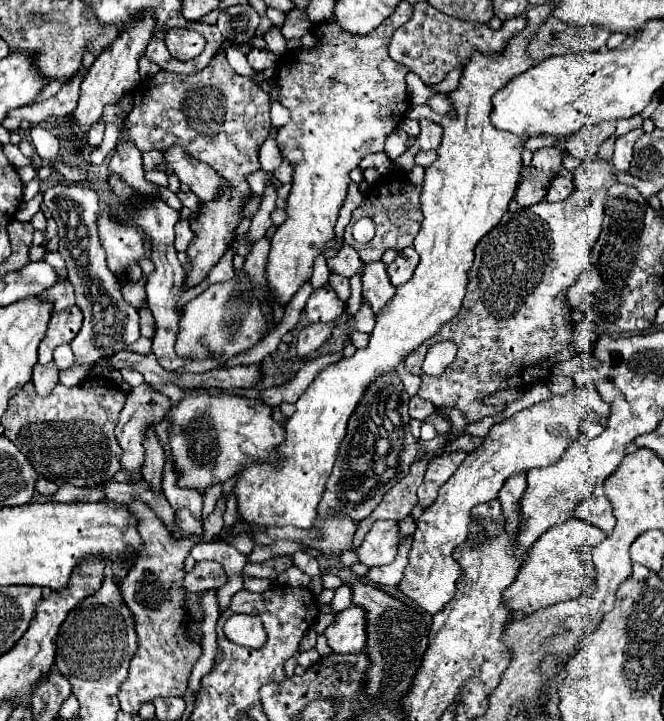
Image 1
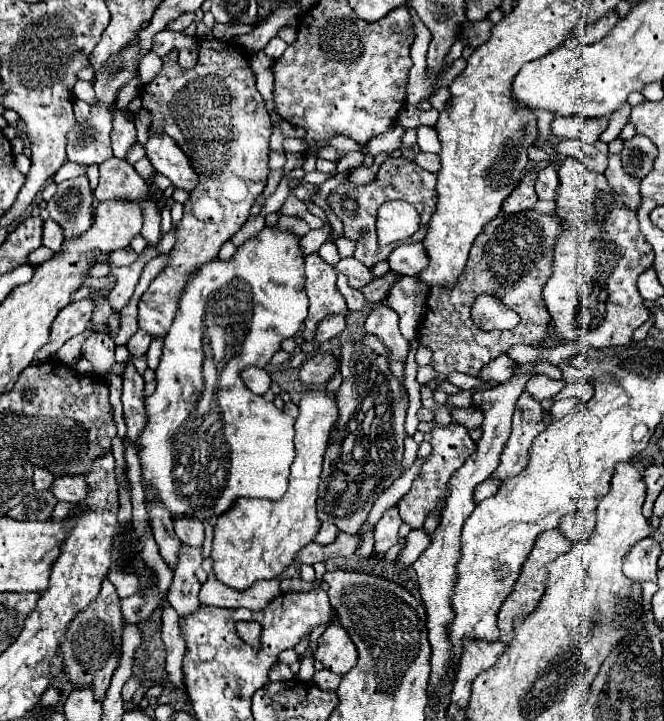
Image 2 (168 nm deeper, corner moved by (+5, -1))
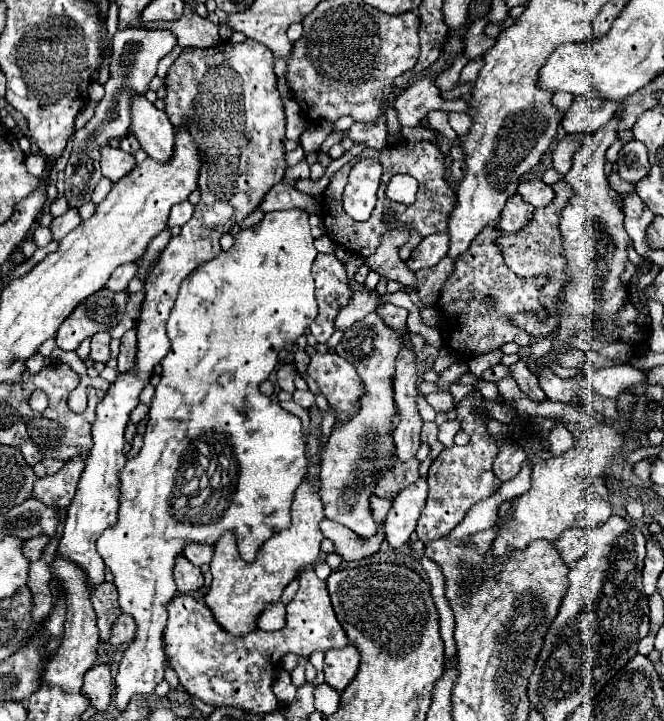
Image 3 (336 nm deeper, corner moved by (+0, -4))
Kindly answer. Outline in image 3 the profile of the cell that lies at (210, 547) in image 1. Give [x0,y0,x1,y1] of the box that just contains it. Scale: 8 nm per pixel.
[33,458,83,508]

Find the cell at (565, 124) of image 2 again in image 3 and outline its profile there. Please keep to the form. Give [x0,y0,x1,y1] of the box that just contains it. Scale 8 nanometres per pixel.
[561,98,617,134]

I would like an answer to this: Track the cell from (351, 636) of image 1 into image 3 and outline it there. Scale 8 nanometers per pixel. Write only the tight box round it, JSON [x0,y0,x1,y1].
[323,644,361,692]

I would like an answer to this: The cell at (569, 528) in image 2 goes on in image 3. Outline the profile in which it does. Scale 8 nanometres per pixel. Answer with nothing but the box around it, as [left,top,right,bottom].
[555,528,585,566]

